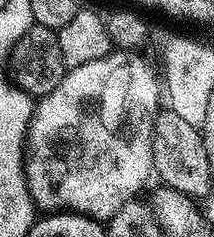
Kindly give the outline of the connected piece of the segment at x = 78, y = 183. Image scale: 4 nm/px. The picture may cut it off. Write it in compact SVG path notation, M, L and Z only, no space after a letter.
M116 49L101 60L67 70L57 88L36 101L27 126L25 165L31 199L40 211L71 211L106 220L153 178L153 132L155 115L161 109L161 74L137 53Z

